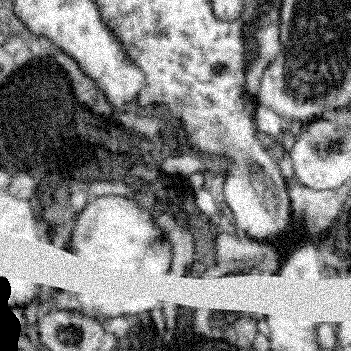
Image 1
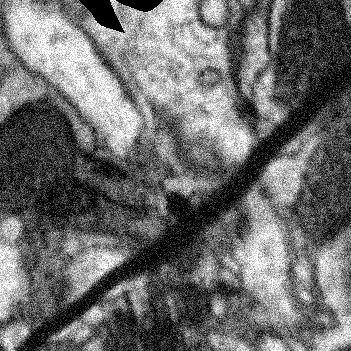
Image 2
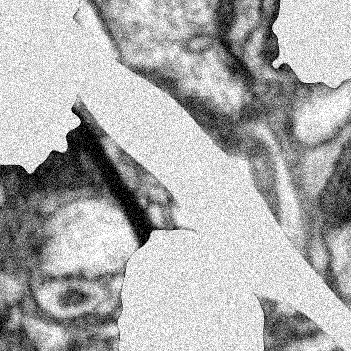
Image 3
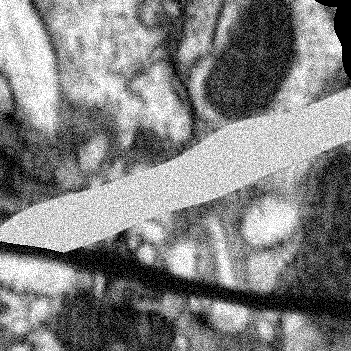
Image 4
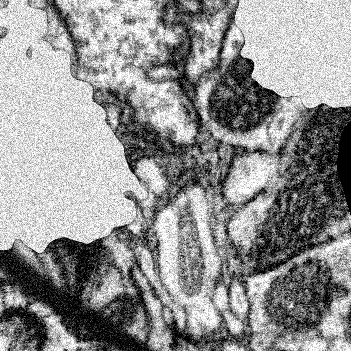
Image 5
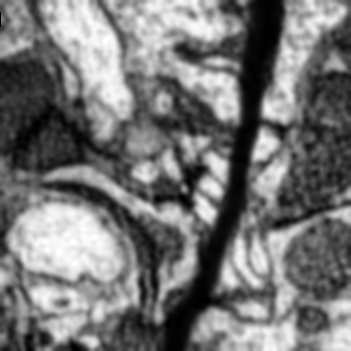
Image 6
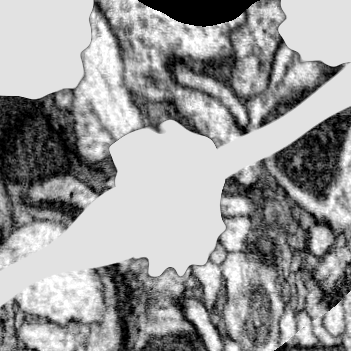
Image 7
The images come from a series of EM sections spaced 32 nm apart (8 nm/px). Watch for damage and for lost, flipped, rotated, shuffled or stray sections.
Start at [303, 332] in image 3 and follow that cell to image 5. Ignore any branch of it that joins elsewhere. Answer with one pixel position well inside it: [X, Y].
[231, 349]

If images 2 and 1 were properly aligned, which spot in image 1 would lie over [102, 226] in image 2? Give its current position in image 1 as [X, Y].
[102, 177]

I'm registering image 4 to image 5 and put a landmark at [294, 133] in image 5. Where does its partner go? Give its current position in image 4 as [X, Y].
[310, 180]

